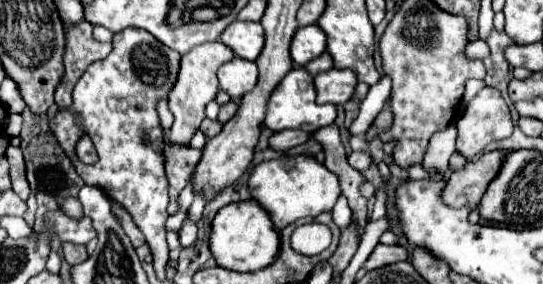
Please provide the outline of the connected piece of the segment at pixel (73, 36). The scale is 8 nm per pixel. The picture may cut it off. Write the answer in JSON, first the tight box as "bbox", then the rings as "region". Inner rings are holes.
{"bbox":[54,21,110,110],"region":[[[80,21],[68,29],[68,45],[64,53],[66,75],[58,89],[63,89],[63,94],[54,94],[55,103],[60,110],[68,109],[72,104],[72,92],[78,77],[86,71],[90,63],[102,59],[110,53],[110,43],[98,43],[92,39],[92,25]]]}

